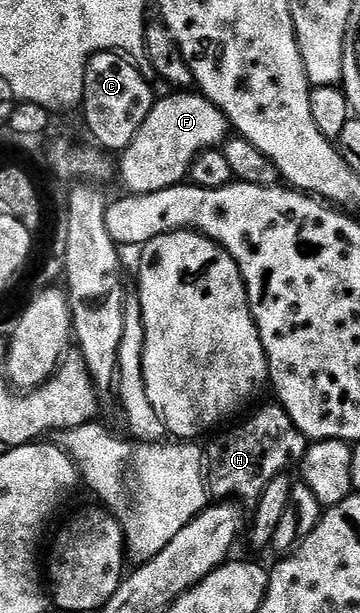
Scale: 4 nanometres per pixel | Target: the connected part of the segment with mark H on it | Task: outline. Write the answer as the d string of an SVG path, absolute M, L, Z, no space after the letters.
M271 402L260 408L249 420L229 430L225 436L217 435L212 445L206 448L206 483L208 491L217 501L239 502L259 500L265 486L275 476L304 459L306 438L294 426L287 410L279 403Z

